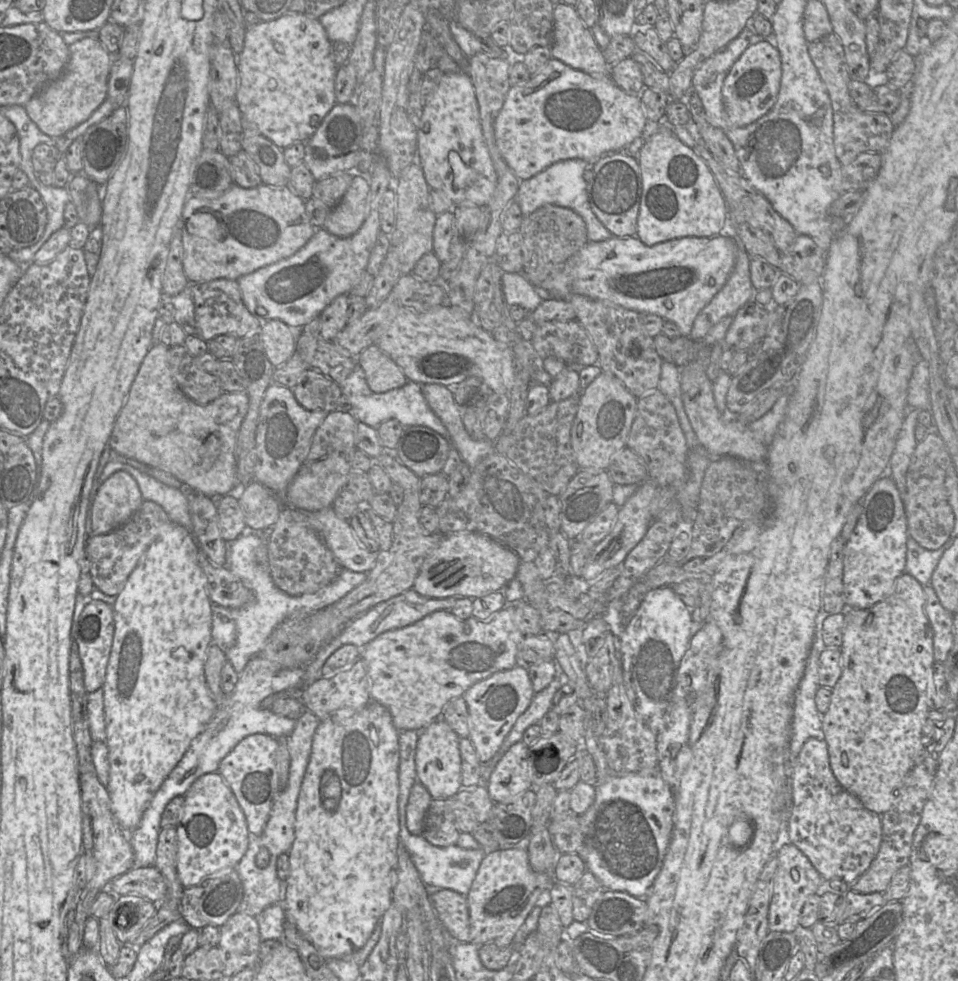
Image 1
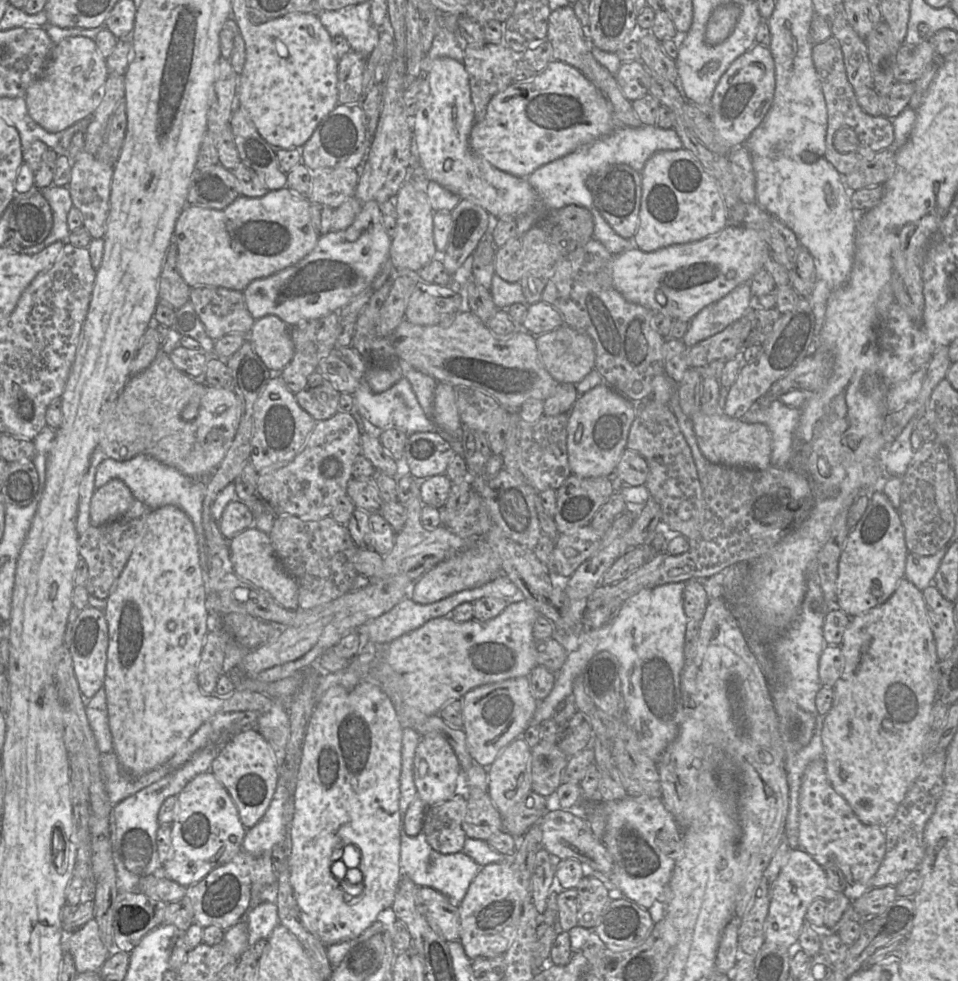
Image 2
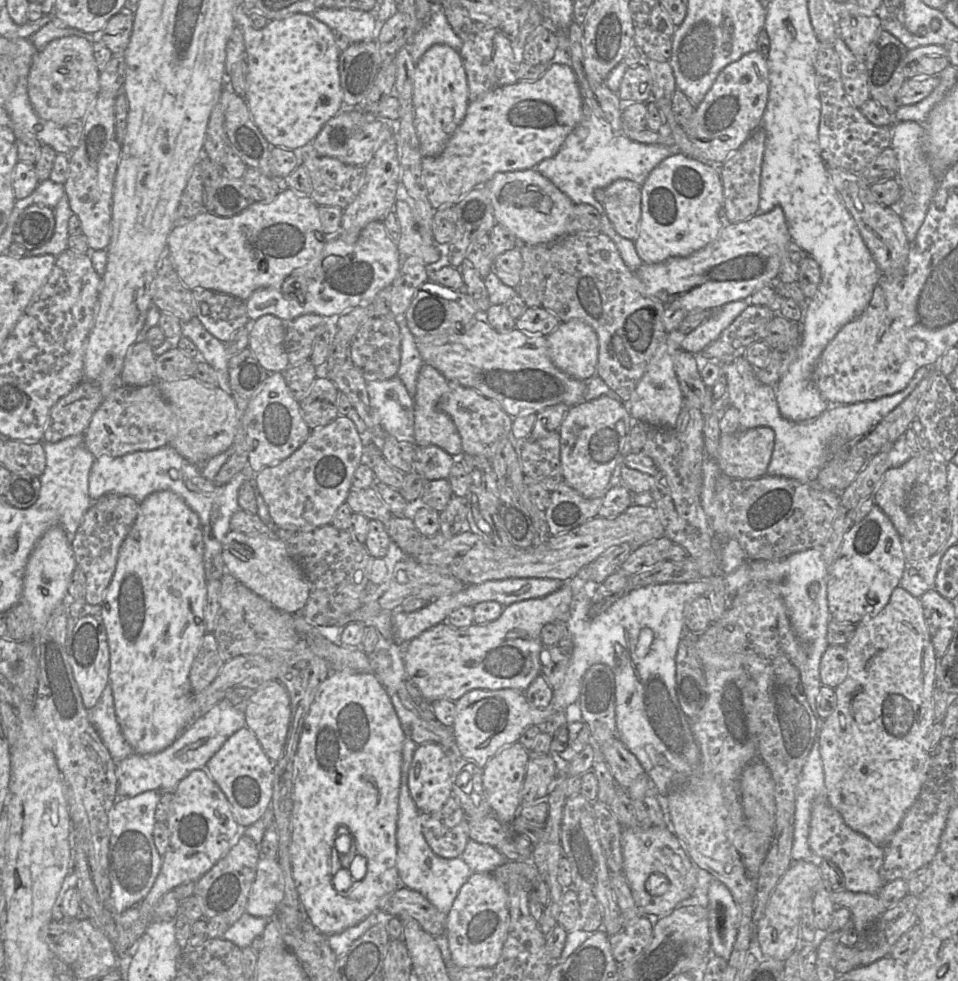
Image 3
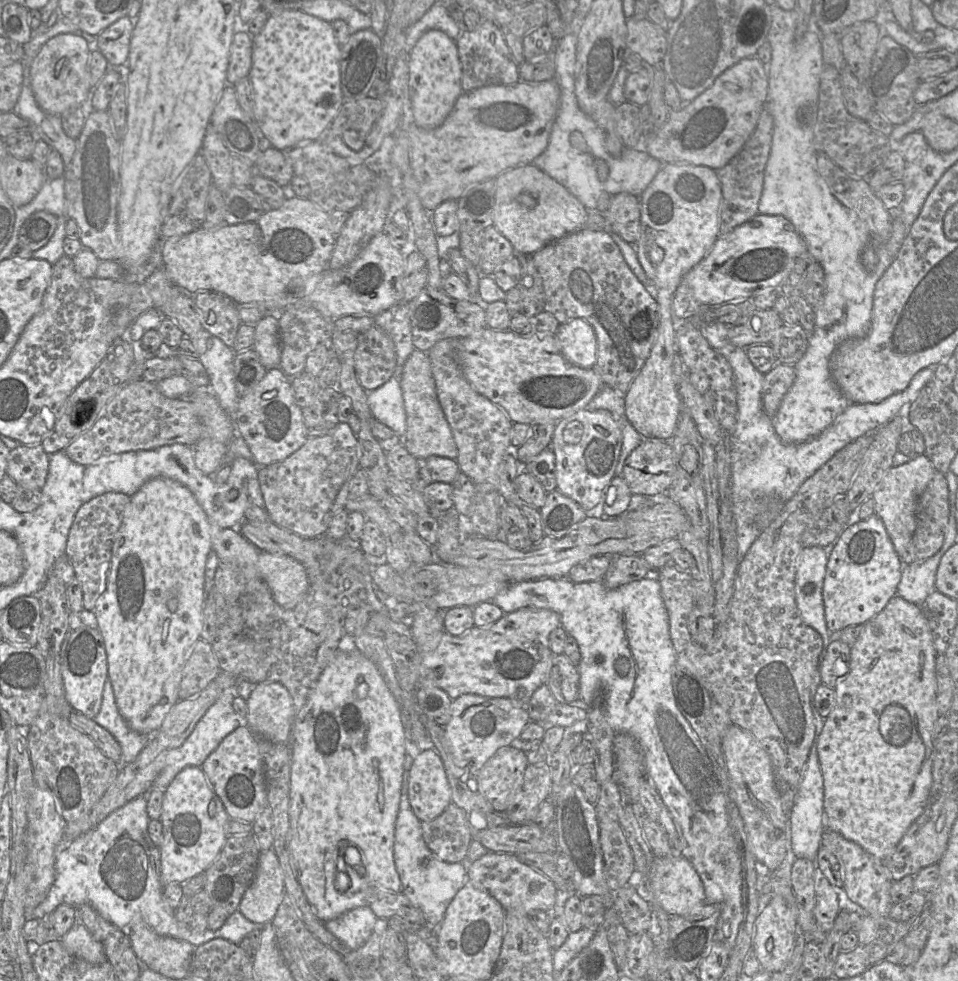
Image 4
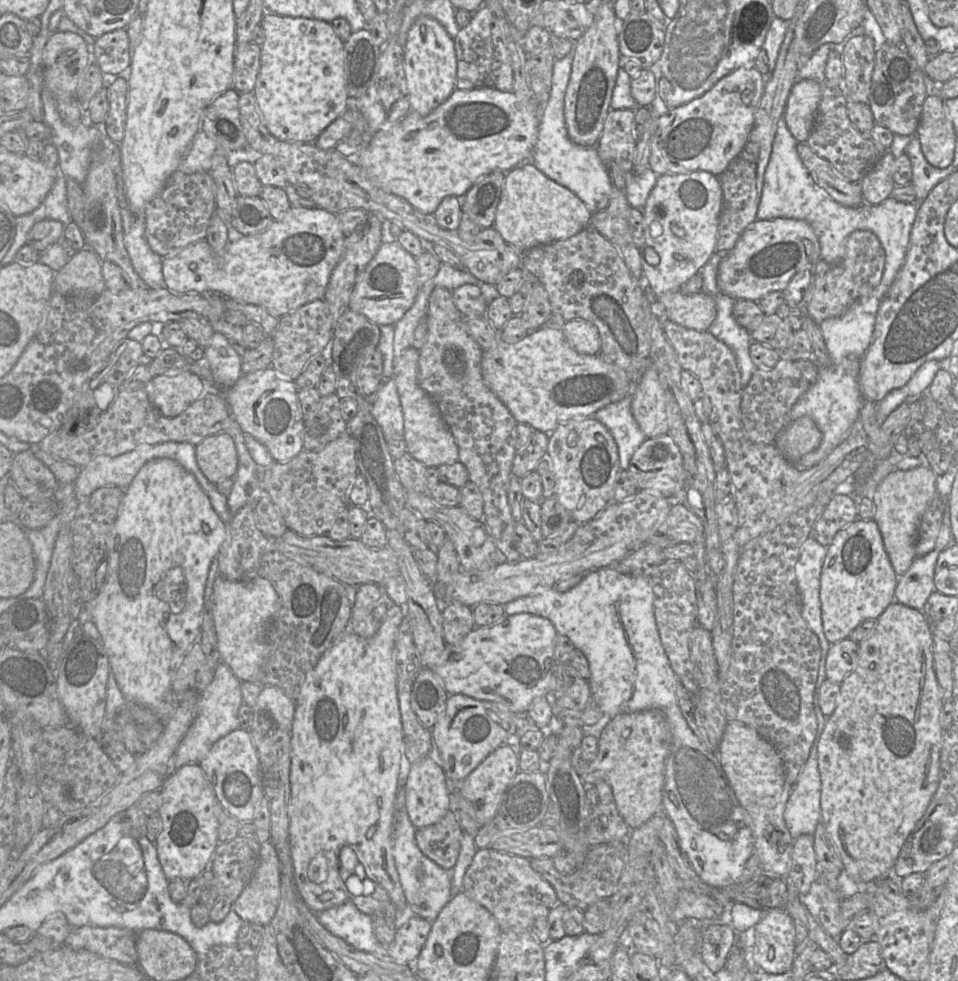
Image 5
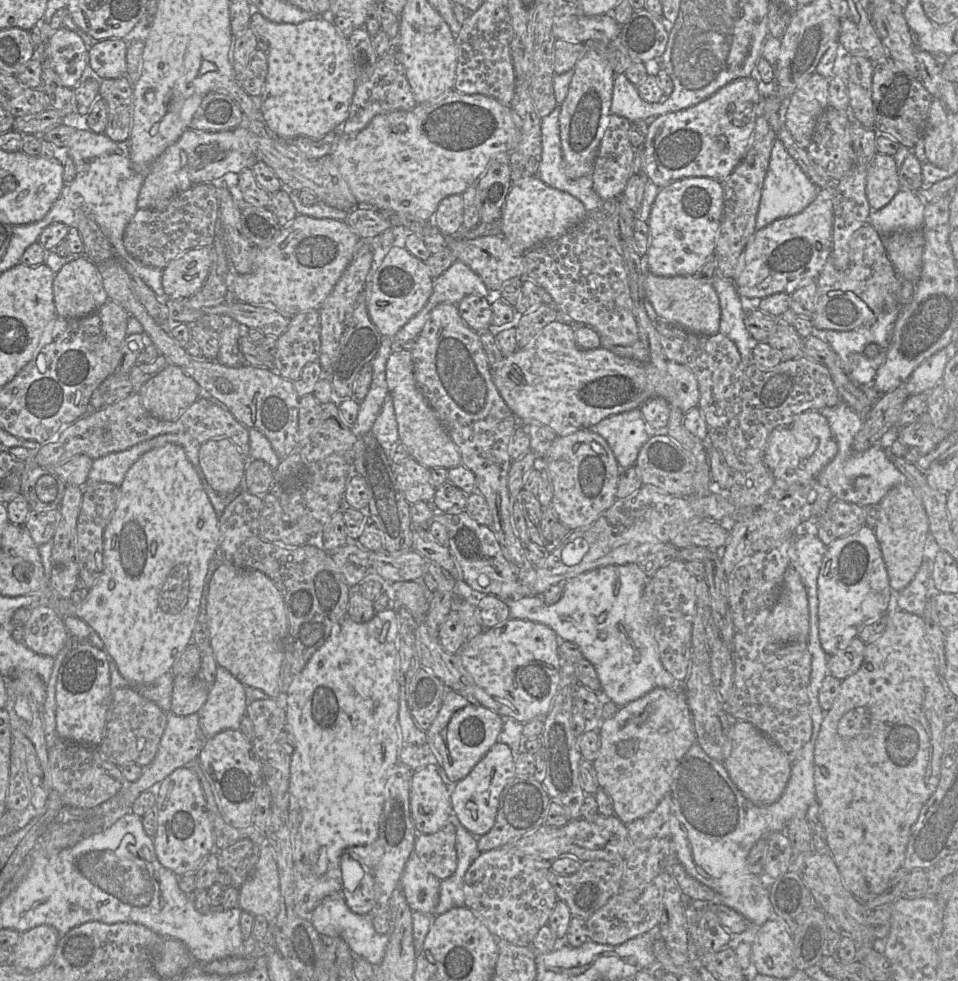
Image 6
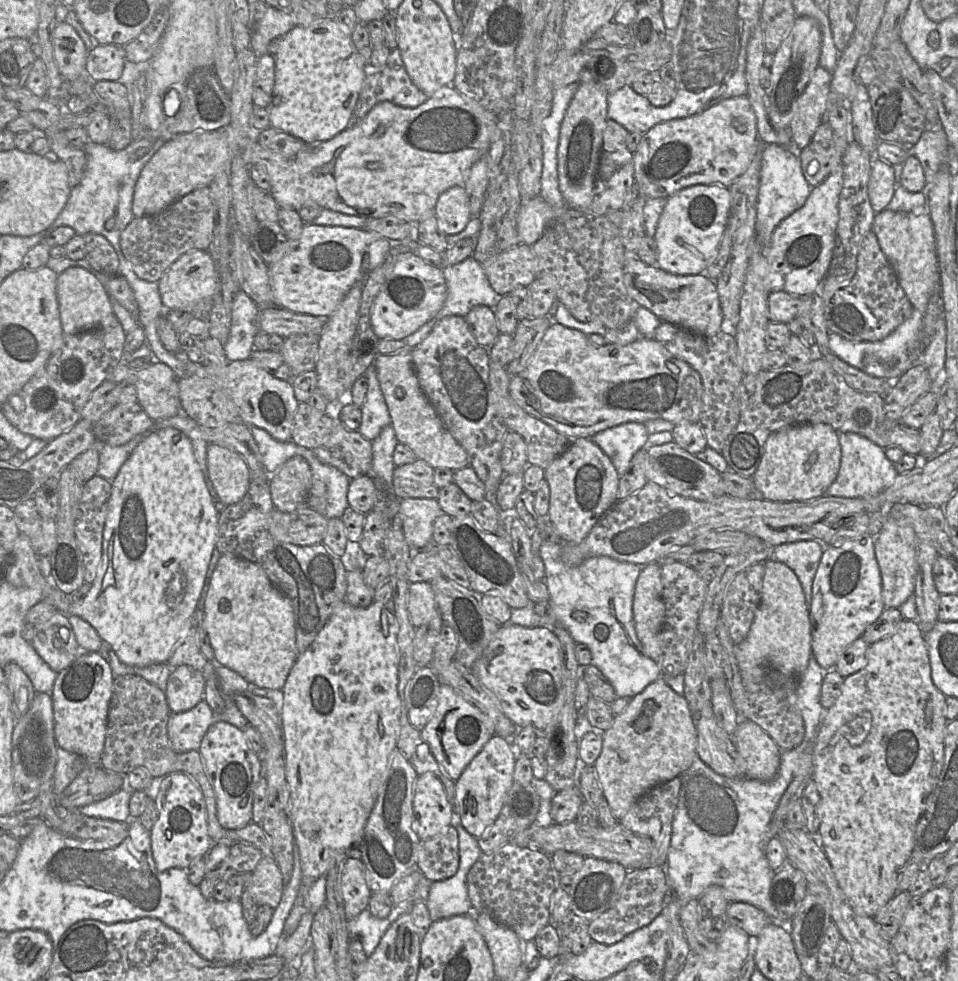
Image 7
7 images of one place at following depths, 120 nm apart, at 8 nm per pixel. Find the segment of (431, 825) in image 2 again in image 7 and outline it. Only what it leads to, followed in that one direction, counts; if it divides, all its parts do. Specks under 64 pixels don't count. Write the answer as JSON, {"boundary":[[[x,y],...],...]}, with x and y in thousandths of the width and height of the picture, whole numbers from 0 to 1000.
{"boundary":[[[472,841],[451,854],[438,856],[434,884],[447,897],[471,895],[478,888],[479,878],[478,849]]]}

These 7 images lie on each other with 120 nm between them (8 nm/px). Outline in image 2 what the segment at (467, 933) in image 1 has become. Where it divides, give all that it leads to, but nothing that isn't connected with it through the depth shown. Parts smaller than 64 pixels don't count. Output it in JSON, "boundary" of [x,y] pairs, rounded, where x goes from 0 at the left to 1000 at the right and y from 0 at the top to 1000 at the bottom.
{"boundary":[[[437,904],[437,912],[446,926],[446,936],[451,946],[467,960],[479,959],[479,926],[450,904]]]}

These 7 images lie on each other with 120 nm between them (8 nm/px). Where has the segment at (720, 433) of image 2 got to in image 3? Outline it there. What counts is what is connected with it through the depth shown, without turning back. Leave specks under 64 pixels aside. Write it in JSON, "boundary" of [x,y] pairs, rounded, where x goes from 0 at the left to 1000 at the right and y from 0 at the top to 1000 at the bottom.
{"boundary":[[[801,434],[753,442],[746,469],[762,487],[791,488],[801,484],[809,441]]]}

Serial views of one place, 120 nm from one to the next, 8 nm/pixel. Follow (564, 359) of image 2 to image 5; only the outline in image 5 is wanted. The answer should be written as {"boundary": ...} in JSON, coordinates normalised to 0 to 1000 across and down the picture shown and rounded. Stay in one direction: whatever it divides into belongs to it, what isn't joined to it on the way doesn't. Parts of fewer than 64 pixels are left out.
{"boundary":[[[598,325],[590,329],[588,338],[594,351],[605,361],[623,362],[626,358],[624,335],[610,325]]]}

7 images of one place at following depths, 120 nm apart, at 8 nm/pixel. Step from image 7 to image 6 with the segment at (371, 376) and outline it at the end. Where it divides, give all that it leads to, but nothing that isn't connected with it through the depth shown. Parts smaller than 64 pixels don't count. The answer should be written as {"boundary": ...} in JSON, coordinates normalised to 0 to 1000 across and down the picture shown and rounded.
{"boundary":[[[399,343],[397,356],[387,368],[389,386],[382,405],[376,409],[372,430],[364,434],[372,444],[378,444],[388,438],[390,430],[396,424],[403,405],[406,403],[403,387],[403,371],[409,360],[410,345]]]}

